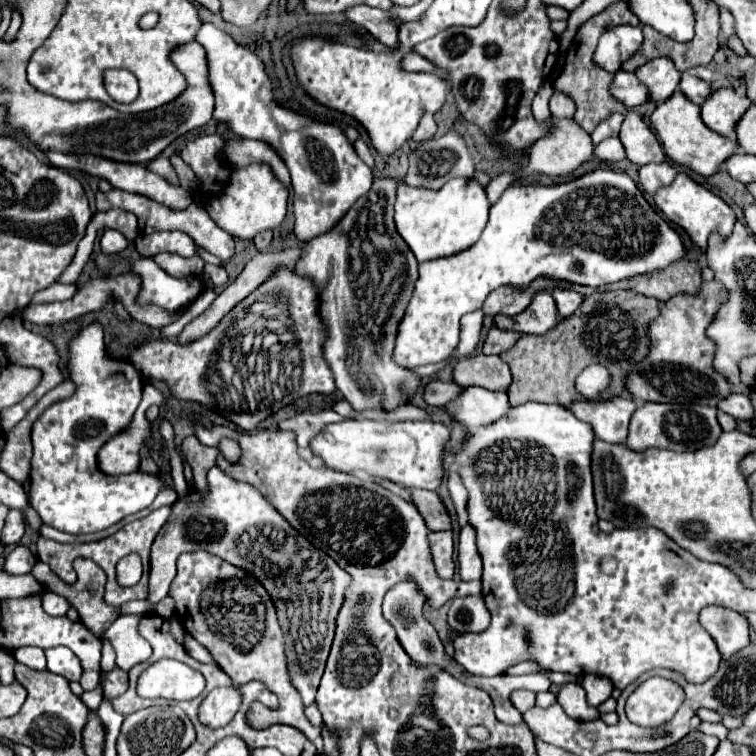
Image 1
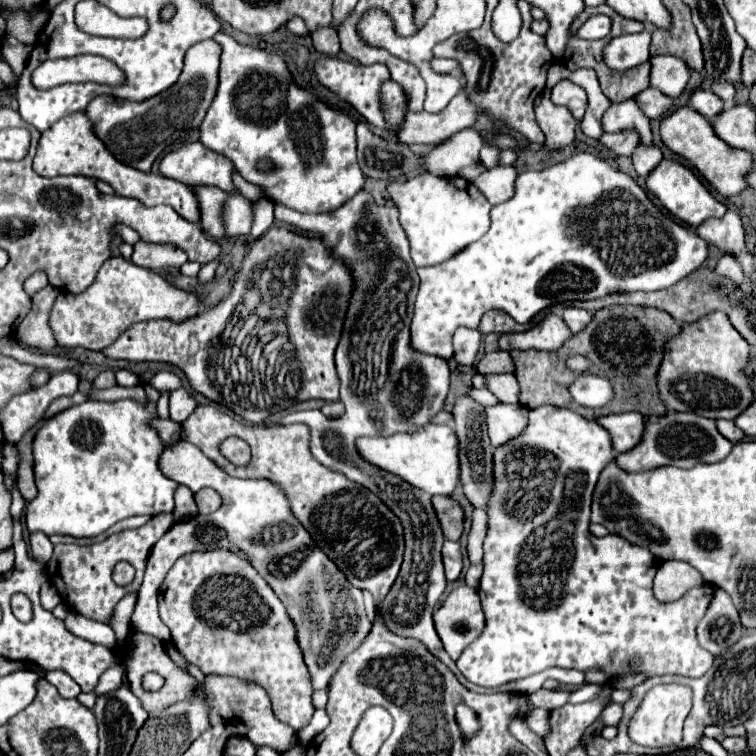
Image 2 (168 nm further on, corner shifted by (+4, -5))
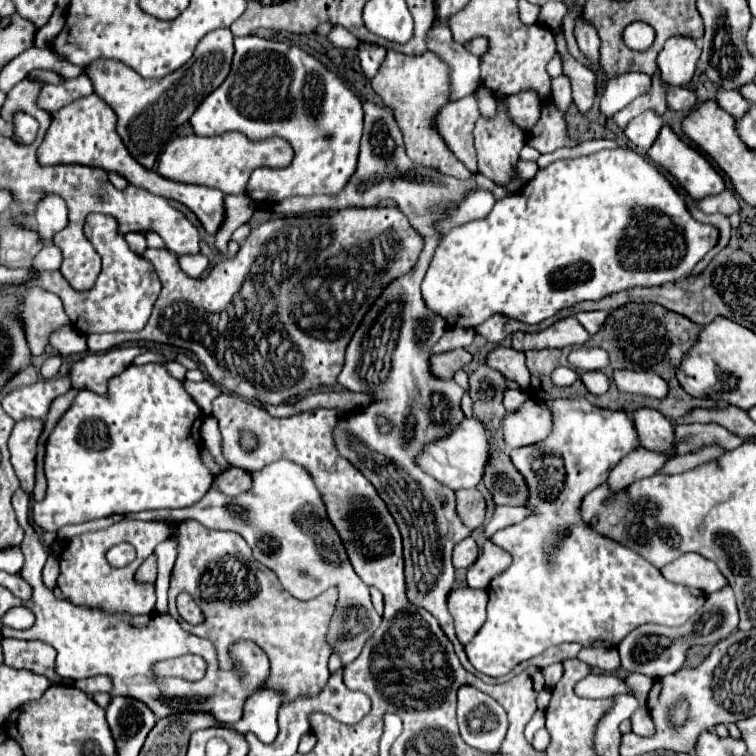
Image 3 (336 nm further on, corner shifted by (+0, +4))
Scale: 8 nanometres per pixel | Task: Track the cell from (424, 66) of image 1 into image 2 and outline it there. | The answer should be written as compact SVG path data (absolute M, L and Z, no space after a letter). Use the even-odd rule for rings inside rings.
M432 58L430 66L434 72L438 74L452 74L452 76L460 76L460 66L456 60L444 60L444 58Z

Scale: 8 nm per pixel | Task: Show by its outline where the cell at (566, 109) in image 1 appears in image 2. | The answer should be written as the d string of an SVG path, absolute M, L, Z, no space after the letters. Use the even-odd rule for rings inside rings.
M560 80L552 88L552 102L560 104L560 106L566 106L576 120L582 120L582 116L586 112L586 106L588 106L584 88L580 88L578 84L572 84L570 80Z

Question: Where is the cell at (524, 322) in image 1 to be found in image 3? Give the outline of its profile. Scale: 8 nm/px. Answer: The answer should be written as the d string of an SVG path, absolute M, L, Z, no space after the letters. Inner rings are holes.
M566 317L552 327L528 335L528 333L514 333L512 335L512 347L516 351L528 351L528 349L548 349L548 347L574 347L584 345L592 335L578 323L576 317Z

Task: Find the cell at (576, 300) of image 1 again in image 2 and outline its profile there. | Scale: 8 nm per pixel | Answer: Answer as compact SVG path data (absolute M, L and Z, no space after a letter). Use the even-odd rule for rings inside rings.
M564 308L562 318L564 318L564 322L568 324L568 328L576 334L576 332L580 332L580 330L590 322L592 312L582 310L582 308Z

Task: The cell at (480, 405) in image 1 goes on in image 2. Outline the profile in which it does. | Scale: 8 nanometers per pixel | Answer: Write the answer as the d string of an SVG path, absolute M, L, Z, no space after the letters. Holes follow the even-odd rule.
M494 404L484 408L486 424L488 424L488 436L492 446L500 446L506 440L514 438L526 428L528 422L528 408L520 404Z

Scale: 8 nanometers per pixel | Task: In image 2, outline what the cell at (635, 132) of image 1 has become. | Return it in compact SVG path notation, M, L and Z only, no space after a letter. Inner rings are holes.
M626 100L622 104L612 104L610 110L604 114L604 132L622 132L622 130L636 130L640 136L644 136L644 146L652 144L650 134L650 120L644 116L644 112L638 108L634 100Z

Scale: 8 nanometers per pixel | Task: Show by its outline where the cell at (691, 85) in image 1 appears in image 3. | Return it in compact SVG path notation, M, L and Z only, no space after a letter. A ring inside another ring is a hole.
M720 91L716 95L716 101L720 103L720 107L724 107L736 119L740 119L750 109L750 103L738 91Z

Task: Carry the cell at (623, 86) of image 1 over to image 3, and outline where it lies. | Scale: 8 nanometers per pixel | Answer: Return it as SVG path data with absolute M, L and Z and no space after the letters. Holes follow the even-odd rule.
M668 85L668 95L666 95L666 101L668 101L668 107L674 109L674 111L692 111L696 107L696 93L686 89L686 87L672 87Z

